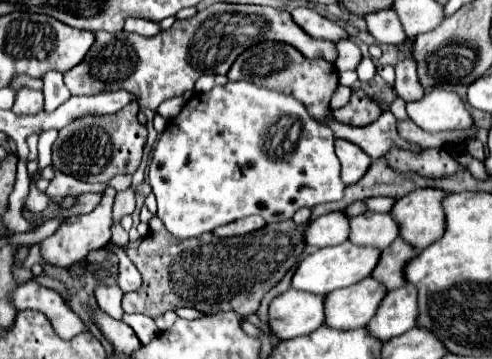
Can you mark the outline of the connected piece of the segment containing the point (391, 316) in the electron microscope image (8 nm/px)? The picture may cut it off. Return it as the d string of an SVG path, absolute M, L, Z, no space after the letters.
M407 284L399 290L391 290L383 304L379 306L377 314L367 324L367 330L387 342L395 336L401 336L403 332L415 328L417 324L417 290L415 286Z

